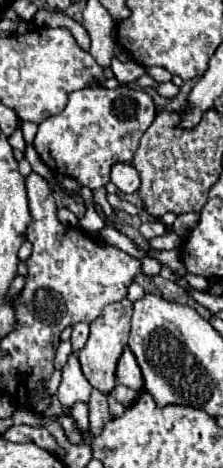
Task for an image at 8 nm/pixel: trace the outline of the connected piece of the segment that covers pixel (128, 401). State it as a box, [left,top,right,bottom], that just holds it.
[110,385,138,407]

